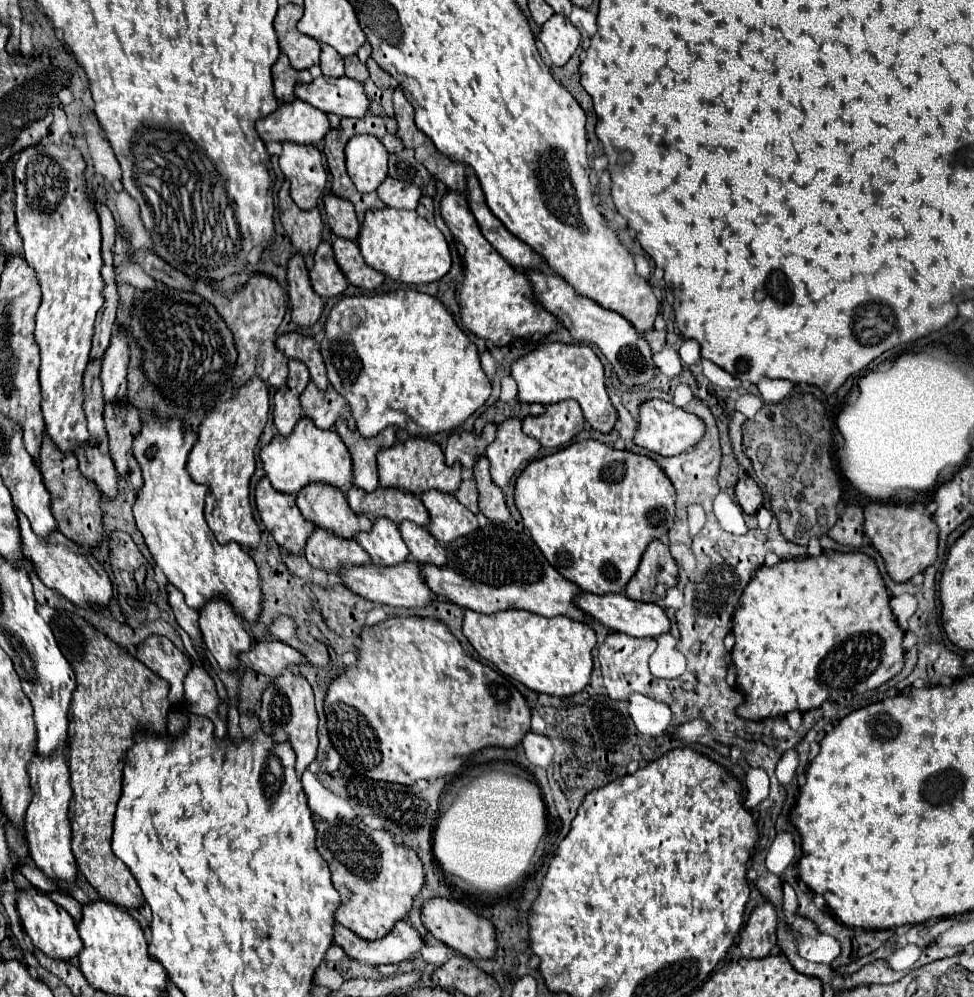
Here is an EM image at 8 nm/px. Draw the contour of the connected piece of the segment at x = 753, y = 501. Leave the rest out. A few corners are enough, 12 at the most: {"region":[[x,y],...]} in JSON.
{"region":[[750,477],[736,483],[736,501],[744,513],[756,513],[762,491]]}

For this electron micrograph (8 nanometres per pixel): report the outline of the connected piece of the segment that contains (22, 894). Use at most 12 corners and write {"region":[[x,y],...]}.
{"region":[[36,887],[16,907],[32,943],[68,961],[84,947],[76,921]]}

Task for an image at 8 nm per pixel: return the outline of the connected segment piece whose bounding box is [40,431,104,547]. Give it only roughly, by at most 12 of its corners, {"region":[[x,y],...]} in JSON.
{"region":[[44,431],[40,471],[58,529],[102,539],[100,491]]}

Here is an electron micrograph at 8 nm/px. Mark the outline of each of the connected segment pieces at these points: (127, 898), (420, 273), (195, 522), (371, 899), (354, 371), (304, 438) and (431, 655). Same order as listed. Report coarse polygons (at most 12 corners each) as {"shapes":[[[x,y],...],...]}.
{"shapes":[[[58,609],[72,853],[102,899],[144,903],[110,851],[136,731],[166,735],[168,683]],[[368,209],[356,243],[372,269],[408,285],[452,265],[416,211]],[[142,413],[134,519],[156,565],[202,609],[226,595],[248,623],[260,577],[204,519],[186,471],[198,435]],[[360,819],[320,823],[336,921],[380,939],[424,885],[418,855]],[[414,289],[342,297],[320,343],[362,437],[452,431],[490,397]],[[302,417],[262,447],[272,487],[352,487],[352,459],[334,429]],[[434,617],[360,631],[324,697],[356,773],[414,785],[530,707]]]}

